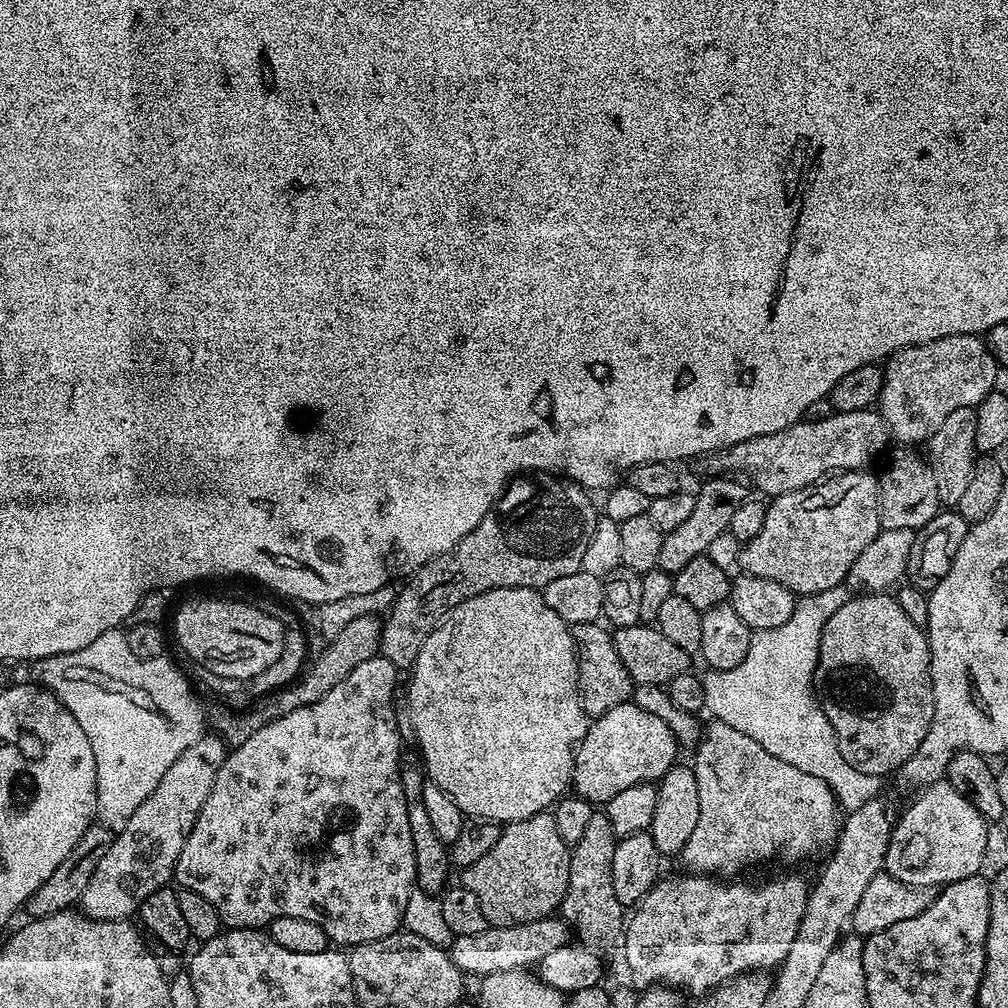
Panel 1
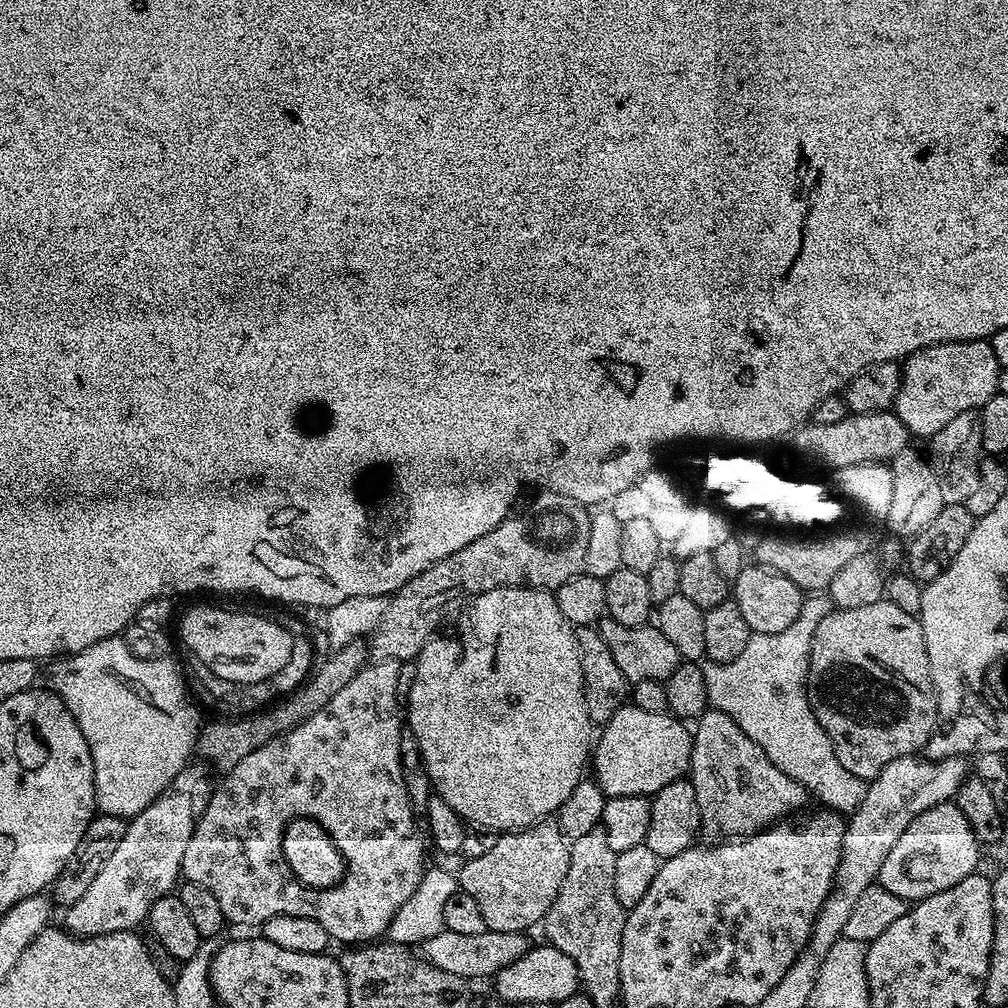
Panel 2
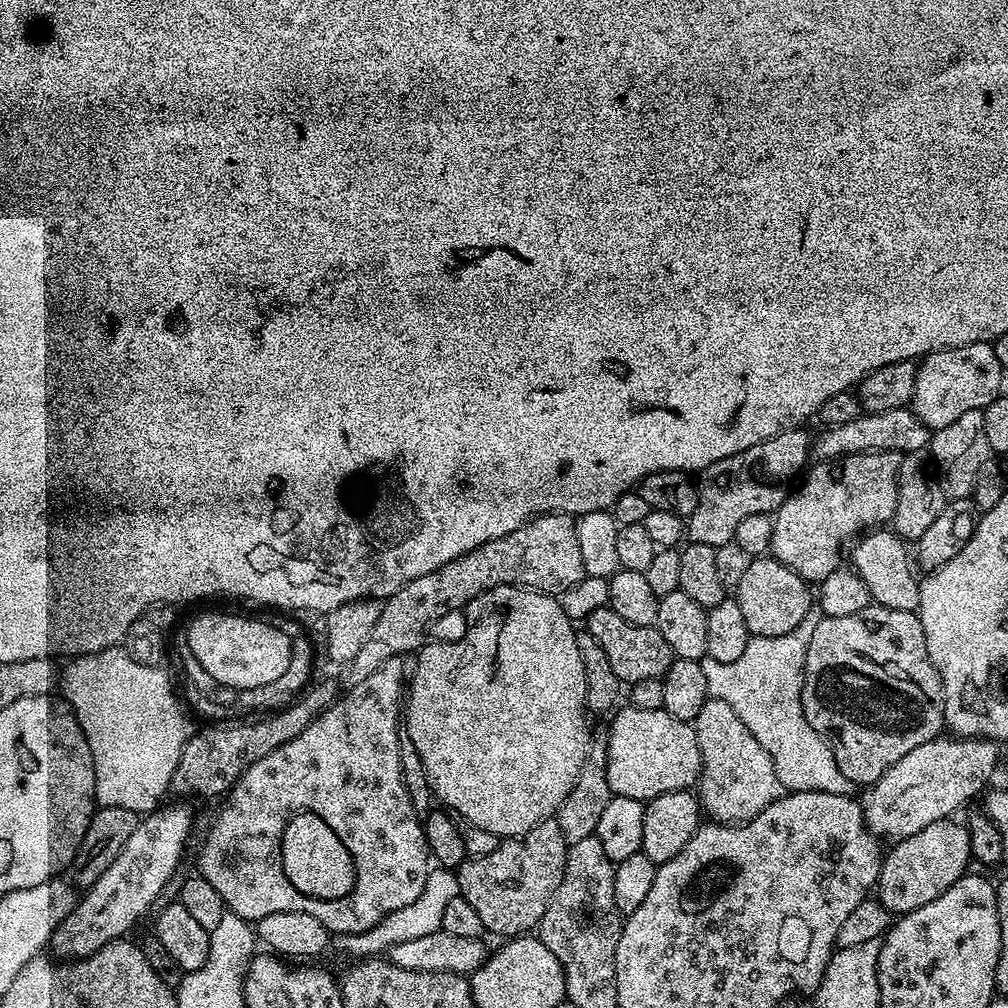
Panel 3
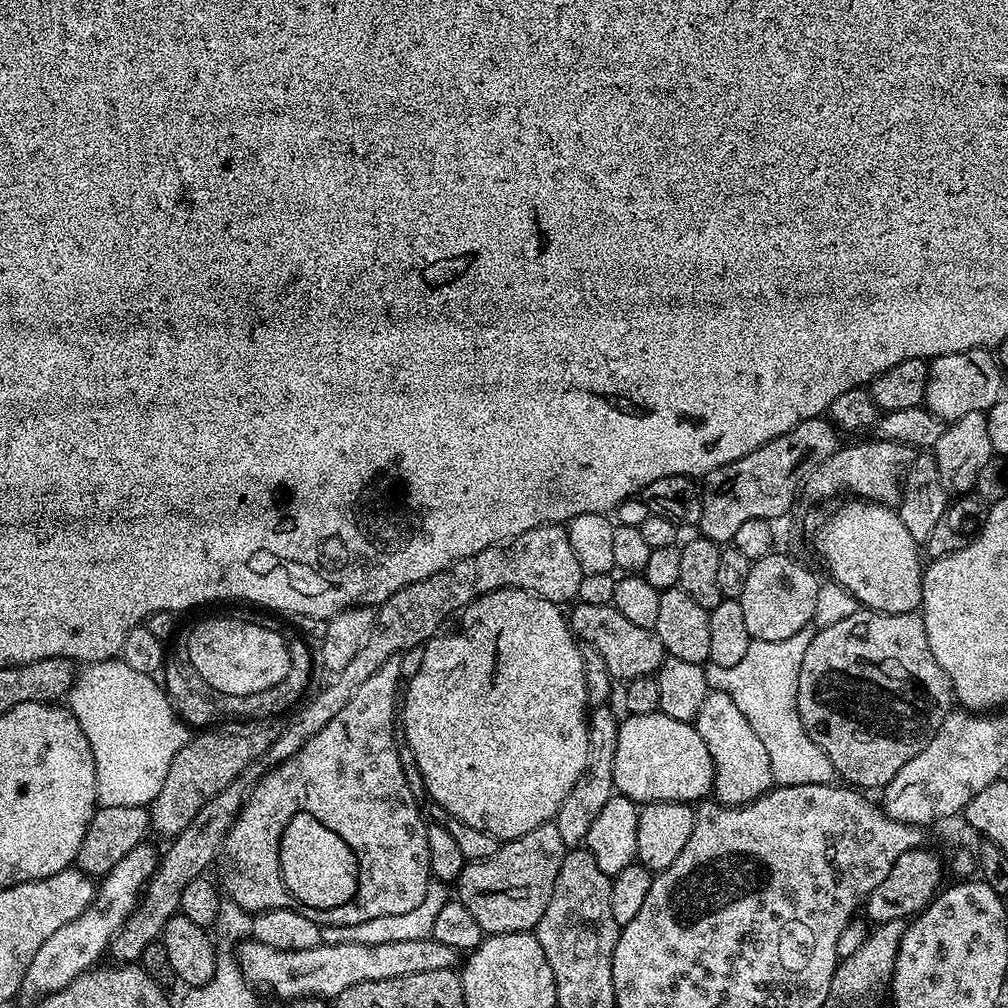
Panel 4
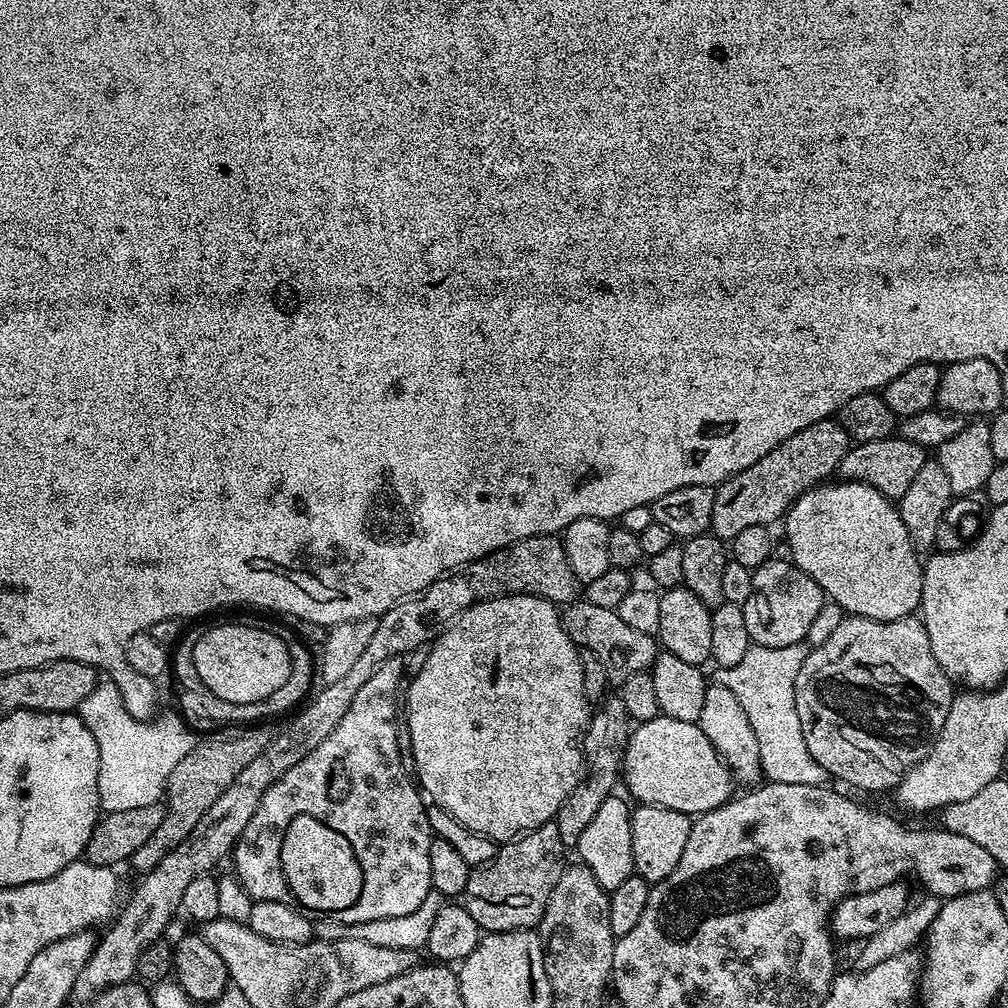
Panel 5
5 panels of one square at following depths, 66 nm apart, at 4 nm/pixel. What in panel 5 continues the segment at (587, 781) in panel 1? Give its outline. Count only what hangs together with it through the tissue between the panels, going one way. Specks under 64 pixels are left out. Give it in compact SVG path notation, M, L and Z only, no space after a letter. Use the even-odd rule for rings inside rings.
M662 715L652 720L641 720L631 729L628 746L624 750L622 784L628 787L627 795L633 801L636 799L640 804L653 804L659 808L678 810L693 818L728 803L734 796L732 773L728 771L714 746L710 746L710 738L702 734L699 724L678 722L678 718Z

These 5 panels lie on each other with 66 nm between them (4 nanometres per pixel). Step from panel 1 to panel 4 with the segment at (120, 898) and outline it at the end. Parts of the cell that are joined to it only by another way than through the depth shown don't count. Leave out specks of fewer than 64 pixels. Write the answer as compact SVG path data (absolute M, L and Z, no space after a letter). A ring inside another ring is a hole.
M148 842L140 843L113 869L109 870L98 884L98 891L92 900L92 904L79 914L78 918L74 918L72 922L67 922L60 930L55 930L50 938L43 942L38 952L30 961L29 969L26 970L25 978L21 983L20 992L25 996L36 996L35 998L43 998L51 993L60 992L74 982L74 978L78 978L88 969L97 967L101 963L100 955L103 957L108 951L114 934L118 934L118 930L122 926L122 922L126 922L126 918L134 909L140 900L140 894L148 885L148 879L156 873L156 865L158 863L158 852L151 848Z

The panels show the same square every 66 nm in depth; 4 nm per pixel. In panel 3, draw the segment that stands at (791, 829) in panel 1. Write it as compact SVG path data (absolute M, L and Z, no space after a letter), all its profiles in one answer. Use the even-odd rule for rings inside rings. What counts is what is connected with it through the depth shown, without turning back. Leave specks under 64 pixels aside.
M711 698L702 706L694 722L698 750L700 751L700 779L698 781L698 799L703 811L708 812L713 821L722 824L742 824L754 819L760 811L786 789L778 774L774 774L774 762L762 746L742 726L742 718L730 710L727 702Z

